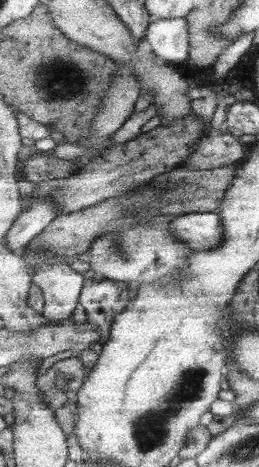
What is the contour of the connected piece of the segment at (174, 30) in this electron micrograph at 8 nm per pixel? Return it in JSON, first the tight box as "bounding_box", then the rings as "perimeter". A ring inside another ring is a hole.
{"bounding_box":[146,17,190,65],"perimeter":[[[186,17],[153,18],[146,35],[146,47],[169,65],[188,63],[190,26]]]}

